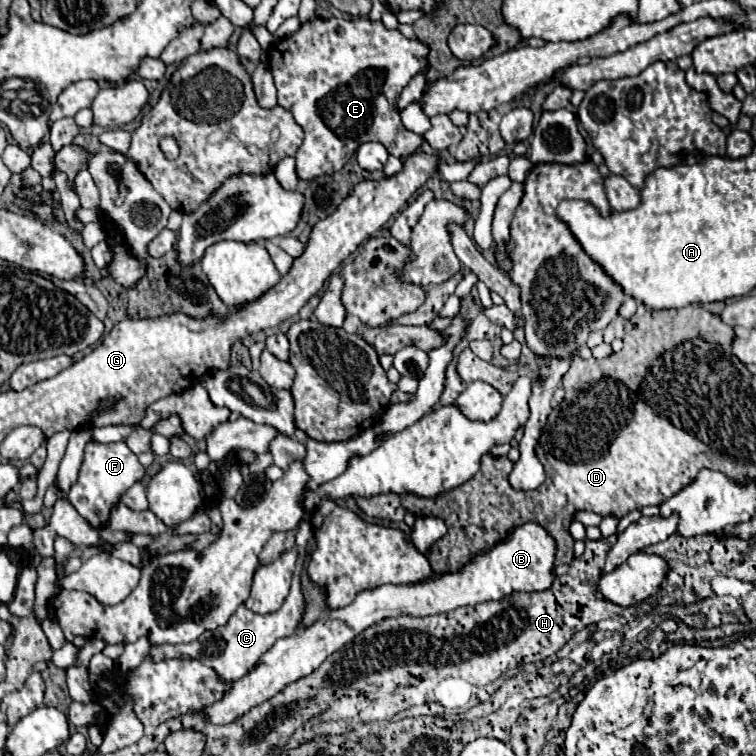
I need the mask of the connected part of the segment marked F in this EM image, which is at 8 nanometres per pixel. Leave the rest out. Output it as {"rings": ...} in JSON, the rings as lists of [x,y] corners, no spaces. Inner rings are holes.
{"rings":[[[92,439],[84,449],[84,461],[78,479],[66,493],[66,499],[94,529],[102,529],[108,525],[110,511],[120,501],[122,493],[128,491],[134,483],[138,483],[142,477],[144,467],[126,443],[98,443]]]}

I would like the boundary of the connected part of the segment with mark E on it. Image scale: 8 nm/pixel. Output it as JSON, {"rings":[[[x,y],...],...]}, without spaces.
{"rings":[[[314,17],[302,23],[302,27],[294,35],[280,41],[276,39],[268,47],[268,67],[274,75],[278,105],[288,109],[294,121],[304,131],[304,143],[294,155],[296,175],[302,181],[340,171],[356,153],[358,145],[368,141],[382,143],[386,151],[398,159],[410,157],[424,143],[422,135],[416,135],[402,125],[396,101],[402,89],[408,85],[408,81],[418,71],[426,71],[426,45],[422,45],[418,39],[406,39],[398,29],[386,29],[382,21],[370,21],[368,17]]]}

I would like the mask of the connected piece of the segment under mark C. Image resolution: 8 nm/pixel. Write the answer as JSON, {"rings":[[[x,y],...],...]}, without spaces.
{"rings":[[[306,521],[299,524],[298,533],[296,533],[296,545],[298,545],[298,565],[296,565],[296,573],[292,579],[292,589],[290,595],[286,597],[284,605],[268,615],[256,615],[252,611],[248,611],[244,605],[238,607],[238,611],[228,619],[226,625],[214,629],[214,631],[206,631],[202,633],[196,641],[186,643],[186,645],[156,645],[150,649],[150,659],[152,661],[166,661],[166,659],[182,659],[182,657],[190,657],[200,661],[202,665],[210,667],[216,671],[216,675],[226,681],[238,681],[240,677],[244,677],[260,659],[262,653],[266,653],[276,639],[280,637],[290,637],[298,627],[300,627],[300,619],[304,613],[304,595],[300,591],[300,571],[304,569],[304,562],[307,556],[306,543],[313,537],[312,526]]]}

